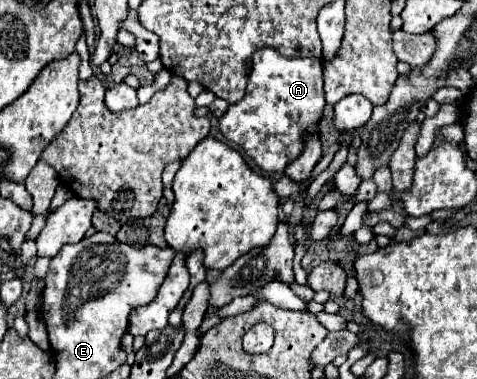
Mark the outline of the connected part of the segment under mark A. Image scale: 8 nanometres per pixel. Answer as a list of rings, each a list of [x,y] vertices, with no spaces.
[[[264,47],[252,55],[252,71],[248,75],[246,95],[240,103],[232,103],[218,119],[222,135],[240,145],[260,169],[282,173],[288,163],[300,157],[304,135],[320,135],[320,119],[324,115],[322,65],[316,59],[284,57],[272,47]]]

